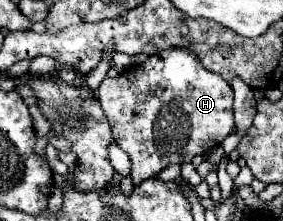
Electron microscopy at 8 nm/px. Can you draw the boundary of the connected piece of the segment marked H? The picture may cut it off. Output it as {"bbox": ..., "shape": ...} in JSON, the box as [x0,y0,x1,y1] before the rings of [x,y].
{"bbox":[97,49,233,187],"shape":[[[165,49],[151,55],[143,65],[135,65],[133,71],[123,71],[115,79],[103,79],[97,89],[103,111],[109,117],[109,125],[117,145],[131,157],[131,179],[137,187],[143,179],[157,177],[171,163],[189,163],[199,153],[209,153],[215,145],[231,133],[233,121],[233,89],[227,81],[215,73],[209,73],[193,51]]]}

